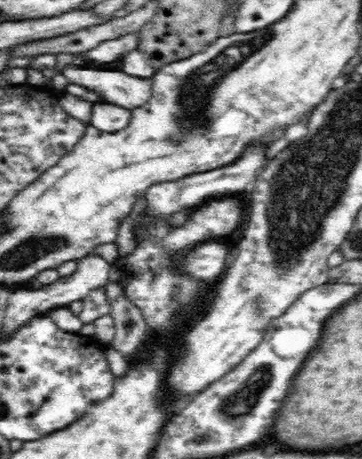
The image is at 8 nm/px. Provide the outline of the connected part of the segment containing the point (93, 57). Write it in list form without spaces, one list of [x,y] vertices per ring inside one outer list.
[[[139,31],[131,32],[131,34],[123,34],[119,38],[113,40],[103,40],[97,46],[90,48],[86,53],[82,53],[87,65],[103,67],[109,62],[117,62],[126,50],[138,48]]]

